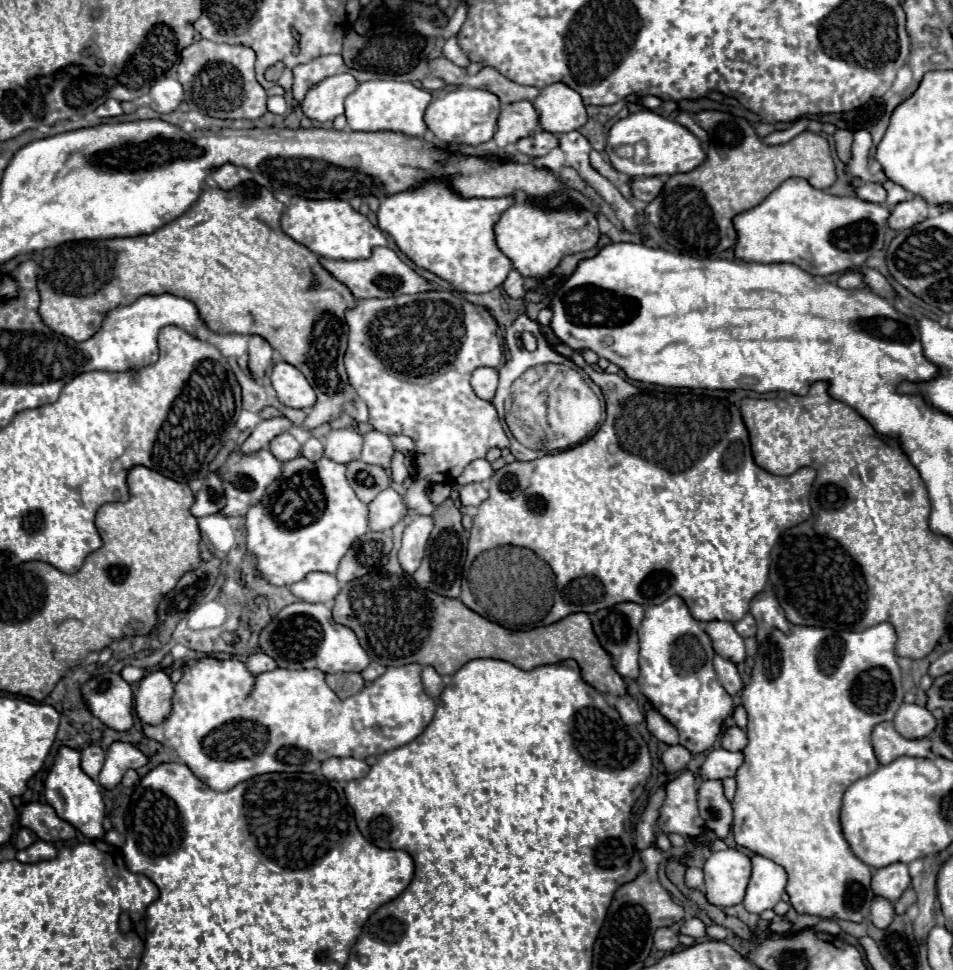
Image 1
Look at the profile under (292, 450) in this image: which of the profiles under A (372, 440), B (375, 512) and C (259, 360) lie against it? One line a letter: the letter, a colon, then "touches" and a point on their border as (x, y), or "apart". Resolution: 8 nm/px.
A: apart
B: apart
C: apart

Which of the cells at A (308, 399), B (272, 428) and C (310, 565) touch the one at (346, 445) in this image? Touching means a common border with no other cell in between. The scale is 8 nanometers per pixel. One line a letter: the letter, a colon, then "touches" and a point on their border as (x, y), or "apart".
A: apart
B: apart
C: touches (334, 460)

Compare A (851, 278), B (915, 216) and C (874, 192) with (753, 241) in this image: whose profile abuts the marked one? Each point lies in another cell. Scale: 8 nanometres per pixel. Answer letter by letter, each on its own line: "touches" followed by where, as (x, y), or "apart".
A: touches (848, 270)
B: touches (887, 219)
C: touches (868, 201)

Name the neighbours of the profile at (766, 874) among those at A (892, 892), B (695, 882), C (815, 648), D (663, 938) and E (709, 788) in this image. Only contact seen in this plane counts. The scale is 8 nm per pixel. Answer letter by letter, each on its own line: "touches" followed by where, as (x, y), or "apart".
A: apart
B: apart
C: touches (775, 863)
D: apart
E: apart

